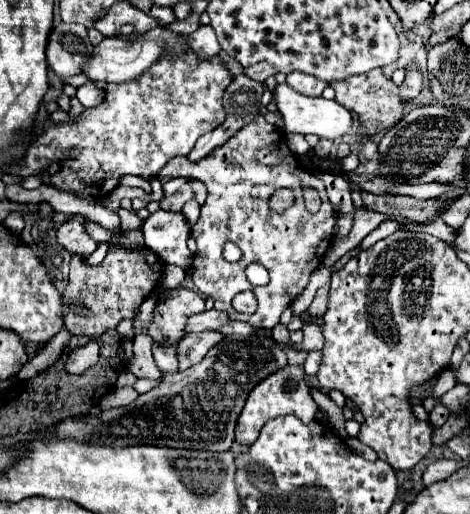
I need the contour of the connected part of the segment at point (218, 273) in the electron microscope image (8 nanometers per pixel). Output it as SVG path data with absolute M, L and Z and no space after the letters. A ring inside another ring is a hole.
M258 115L224 145L216 147L210 155L198 161L190 161L186 156L170 159L158 177L162 183L176 177L194 177L206 183L208 199L202 205L198 223L192 227L192 235L198 243L198 251L192 259L192 281L196 289L202 295L210 295L214 299L214 307L226 311L230 319L248 321L250 325L262 329L272 329L280 321L280 313L302 293L310 273L320 267L322 257L330 245L336 213L328 201L324 183L298 163L282 133L272 123L268 123L264 115ZM308 185L316 187L320 193L322 205L318 213L310 213L304 207L302 189ZM278 187L290 187L296 195L294 205L284 213L272 213L268 209L268 197ZM300 225L304 225L302 233L298 231ZM228 241L238 245L242 251L242 257L236 263L226 261L222 255L222 249ZM252 261L262 263L268 269L270 283L266 287L252 287L246 281L244 267ZM246 289L250 289L258 299L258 309L252 315L238 313L232 307L234 295Z

